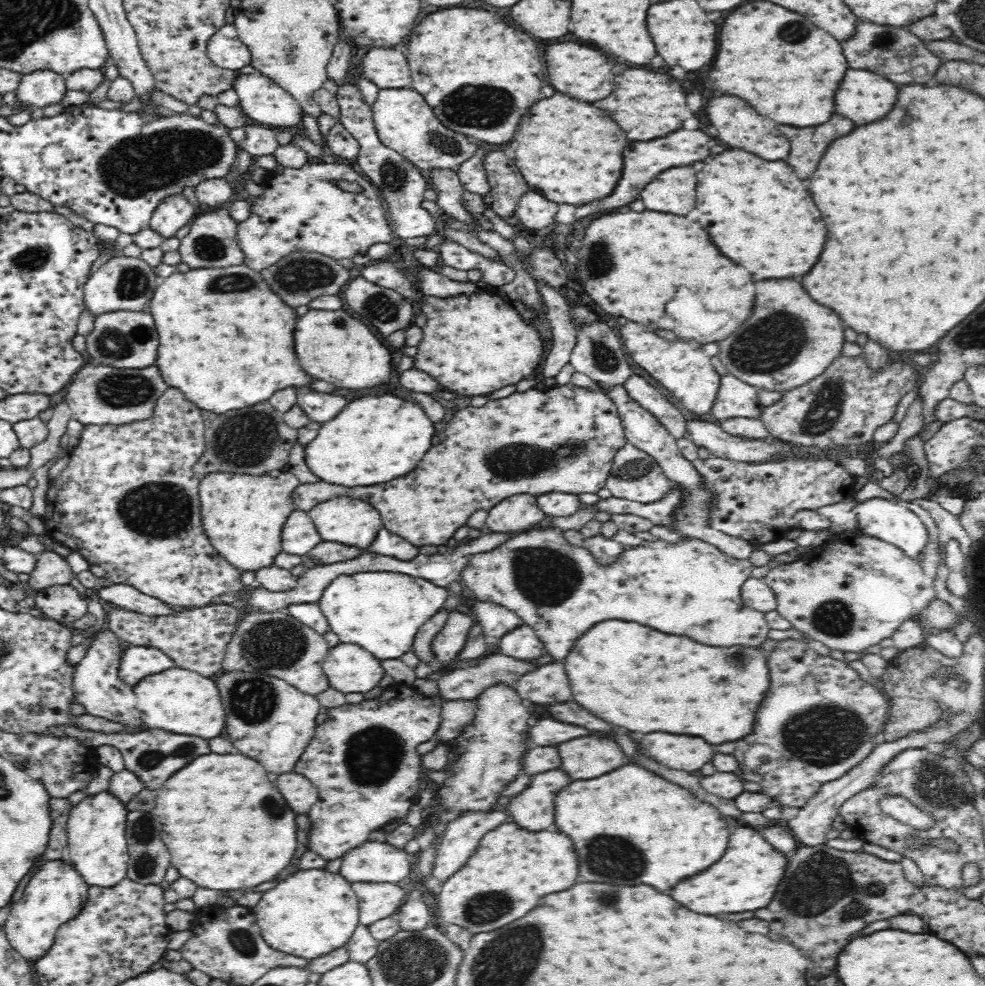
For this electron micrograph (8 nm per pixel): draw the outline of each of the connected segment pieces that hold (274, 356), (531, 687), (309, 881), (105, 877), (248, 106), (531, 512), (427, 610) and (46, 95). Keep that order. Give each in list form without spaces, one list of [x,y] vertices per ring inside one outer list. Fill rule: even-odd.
[[[230,266],[228,268],[198,268],[190,269],[186,273],[172,273],[171,275],[159,280],[156,290],[154,290],[152,298],[150,300],[150,314],[153,318],[153,323],[158,332],[158,340],[160,340],[160,346],[158,346],[158,356],[156,356],[155,367],[158,369],[164,384],[171,389],[176,388],[179,394],[182,394],[185,402],[194,404],[201,412],[206,411],[216,415],[227,414],[232,410],[242,410],[242,408],[250,408],[250,406],[256,406],[264,400],[268,400],[276,390],[282,390],[286,386],[292,386],[292,384],[308,384],[308,378],[306,374],[302,374],[300,366],[298,366],[298,360],[296,360],[296,354],[294,354],[294,348],[292,348],[292,324],[296,320],[294,312],[290,306],[282,304],[278,296],[274,296],[266,284],[260,280],[257,271],[250,269],[248,266]],[[234,282],[244,282],[244,288],[242,290],[236,290],[234,288]]]
[[[550,664],[540,668],[538,672],[523,674],[512,685],[522,700],[538,706],[556,706],[572,700],[568,676],[558,664]]]
[[[300,869],[264,892],[252,912],[270,946],[303,959],[322,956],[347,944],[358,927],[358,900],[351,882],[340,872],[326,869]]]
[[[128,769],[113,774],[108,789],[96,796],[84,797],[70,809],[66,824],[65,860],[73,866],[88,888],[114,889],[128,879],[129,854],[124,836],[128,804],[143,789],[140,779]]]
[[[256,71],[251,74],[237,74],[232,87],[237,96],[238,109],[254,124],[273,130],[290,130],[293,133],[298,129],[303,129],[301,106],[291,94],[288,94],[267,76]]]
[[[518,493],[490,507],[485,523],[494,532],[514,532],[538,522],[544,515],[536,506],[534,495]]]
[[[354,571],[336,576],[323,594],[318,605],[342,642],[356,644],[378,660],[398,660],[414,652],[418,628],[446,602],[450,591],[425,578],[401,572]]]
[[[36,69],[22,75],[17,92],[17,104],[20,110],[26,104],[32,108],[42,108],[53,102],[60,102],[67,87],[65,75],[52,69]]]

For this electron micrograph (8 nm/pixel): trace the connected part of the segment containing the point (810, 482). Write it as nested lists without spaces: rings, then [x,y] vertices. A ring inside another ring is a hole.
[[[797,454],[768,462],[740,462],[710,456],[693,464],[718,493],[718,512],[713,528],[753,545],[784,539],[796,525],[794,514],[838,504],[854,496],[858,489],[859,477],[850,474],[836,459],[828,457],[810,458]]]

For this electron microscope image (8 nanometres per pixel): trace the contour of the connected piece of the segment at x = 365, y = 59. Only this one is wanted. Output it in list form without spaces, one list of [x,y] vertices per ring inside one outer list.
[[[372,47],[362,56],[361,73],[372,79],[381,89],[410,86],[408,60],[402,52],[390,47]]]

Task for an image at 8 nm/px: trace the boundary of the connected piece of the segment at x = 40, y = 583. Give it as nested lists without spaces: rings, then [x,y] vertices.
[[[51,552],[36,555],[34,568],[29,572],[29,585],[35,590],[53,584],[66,584],[72,579],[72,569],[66,560]]]

